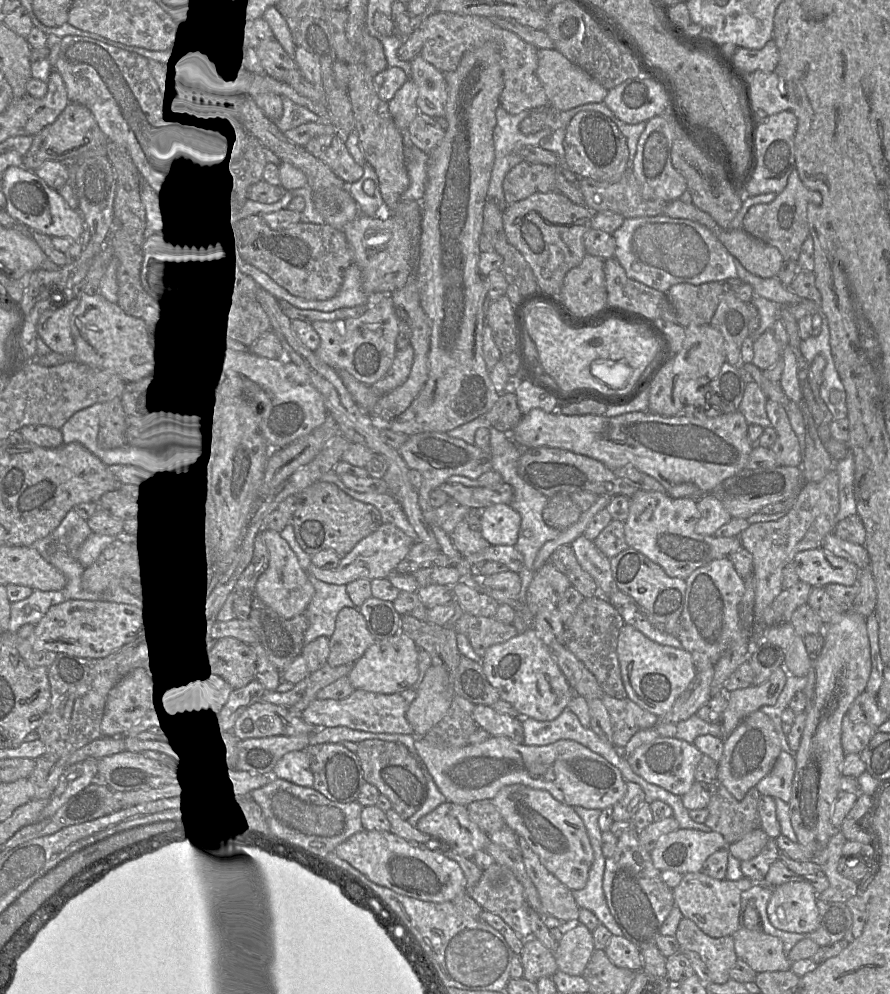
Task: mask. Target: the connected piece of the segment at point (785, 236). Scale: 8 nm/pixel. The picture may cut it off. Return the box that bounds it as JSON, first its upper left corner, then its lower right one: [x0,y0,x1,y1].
[742,168,814,261]

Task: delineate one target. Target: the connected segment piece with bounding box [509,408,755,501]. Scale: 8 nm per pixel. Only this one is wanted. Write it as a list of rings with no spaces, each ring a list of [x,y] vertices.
[[[533,408],[526,415],[522,415],[520,422],[509,435],[522,449],[560,448],[598,460],[611,469],[632,466],[656,479],[671,497],[698,501],[712,494],[725,479],[745,469],[755,446],[748,439],[748,426],[744,415],[738,410],[733,413],[722,413],[716,417],[694,417],[685,414],[664,417],[649,411],[606,417],[591,414],[567,416]]]

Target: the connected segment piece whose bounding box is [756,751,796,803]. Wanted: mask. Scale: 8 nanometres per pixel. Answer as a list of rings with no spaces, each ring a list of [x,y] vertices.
[[[781,751],[770,773],[756,785],[756,788],[761,795],[780,798],[784,802],[789,803],[795,770],[795,755]]]

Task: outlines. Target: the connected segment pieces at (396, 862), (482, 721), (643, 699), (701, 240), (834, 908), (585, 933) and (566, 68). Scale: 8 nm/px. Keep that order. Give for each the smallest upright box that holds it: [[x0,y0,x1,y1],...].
[[334,829,467,902],[473,704,524,743],[617,624,696,717],[612,214,738,293],[806,901,852,947],[554,923,595,976],[536,49,608,112]]

